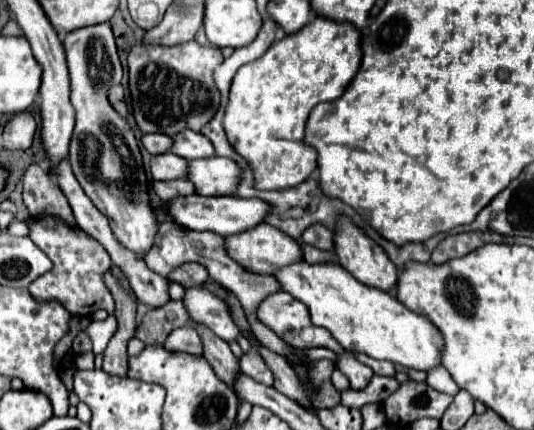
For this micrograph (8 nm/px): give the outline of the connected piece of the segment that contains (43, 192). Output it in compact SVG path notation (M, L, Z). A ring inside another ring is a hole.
M30 164L22 180L24 180L24 204L30 216L40 216L42 212L50 212L62 216L72 226L76 224L72 210L66 202L66 196L40 164Z

